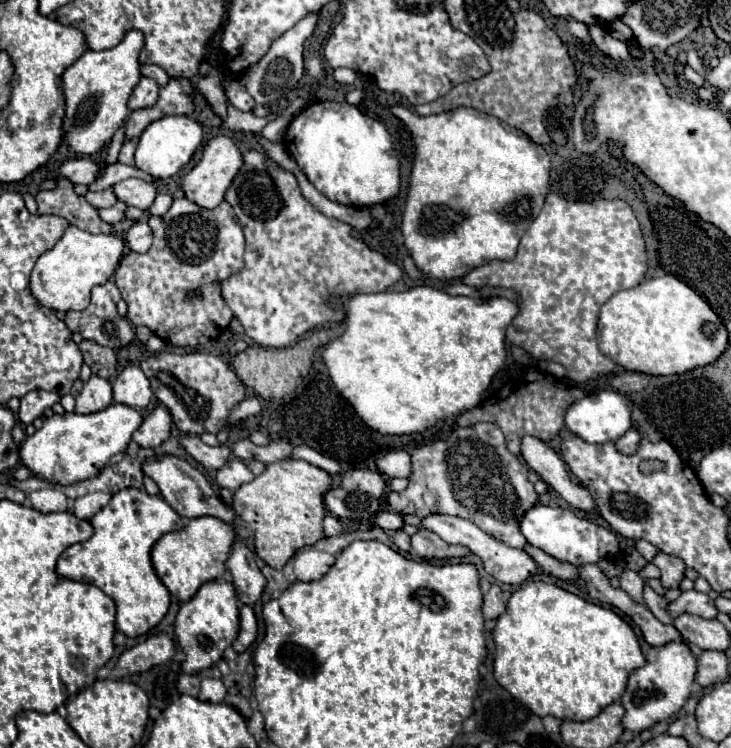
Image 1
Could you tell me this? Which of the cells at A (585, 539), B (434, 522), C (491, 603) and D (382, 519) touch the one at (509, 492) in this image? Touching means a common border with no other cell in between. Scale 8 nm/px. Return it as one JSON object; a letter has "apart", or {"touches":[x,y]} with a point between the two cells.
{"A":{"touches":[519,522]},"B":{"touches":[475,525]},"C":"apart","D":{"touches":[393,509]}}

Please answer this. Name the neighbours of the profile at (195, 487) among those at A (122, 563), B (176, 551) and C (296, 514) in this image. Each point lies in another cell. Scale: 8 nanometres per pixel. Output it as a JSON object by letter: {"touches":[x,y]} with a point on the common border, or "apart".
{"A":{"touches":[173,508]},"B":{"touches":[212,518]},"C":{"touches":[234,513]}}

